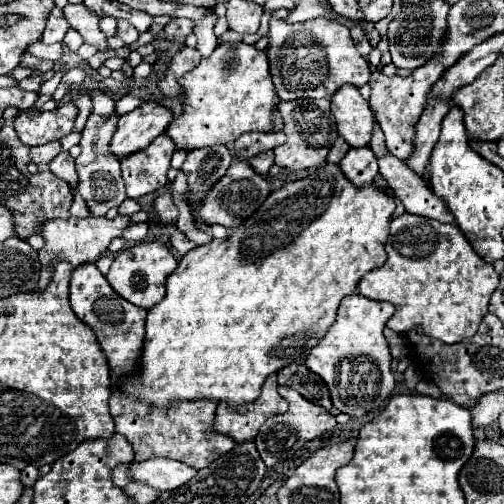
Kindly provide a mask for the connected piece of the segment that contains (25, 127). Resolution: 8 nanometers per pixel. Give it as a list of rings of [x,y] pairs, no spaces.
[[[63,103],[53,111],[37,111],[33,115],[21,113],[15,119],[15,131],[25,145],[45,145],[49,141],[59,141],[73,131],[73,123],[79,109],[73,103]]]

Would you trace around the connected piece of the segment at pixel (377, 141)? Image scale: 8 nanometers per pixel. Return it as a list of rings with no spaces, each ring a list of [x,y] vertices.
[[[373,113],[373,117],[374,117],[376,126],[373,130],[373,136],[370,142],[370,146],[377,158],[377,157],[381,157],[383,155],[389,154],[389,151],[384,142],[385,141],[384,134],[377,123],[377,119],[374,113]]]

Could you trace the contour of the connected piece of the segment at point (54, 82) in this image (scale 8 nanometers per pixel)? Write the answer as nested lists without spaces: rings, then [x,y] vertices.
[[[61,69],[61,71],[55,71],[55,77],[53,77],[53,79],[49,79],[47,83],[43,83],[39,93],[41,93],[41,95],[53,95],[53,93],[55,93],[55,89],[57,89],[57,85],[61,83],[61,77],[63,77],[65,73],[67,73],[65,69]]]

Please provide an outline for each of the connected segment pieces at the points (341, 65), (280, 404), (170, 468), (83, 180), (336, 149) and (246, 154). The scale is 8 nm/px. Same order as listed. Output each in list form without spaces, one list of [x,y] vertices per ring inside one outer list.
[[[271,19],[267,59],[279,101],[329,99],[341,85],[351,83],[361,87],[371,75],[369,63],[359,55],[349,29],[331,19],[313,19],[295,25],[285,23],[283,19]]]
[[[269,375],[263,393],[239,409],[233,409],[225,401],[219,403],[217,415],[215,415],[215,429],[223,435],[233,437],[237,443],[245,443],[249,439],[255,439],[259,427],[273,415],[285,413],[287,405],[285,399],[277,393],[277,375]]]
[[[147,459],[129,465],[131,481],[153,487],[155,491],[171,491],[185,485],[197,471],[175,459]]]
[[[89,91],[93,99],[93,113],[89,115],[89,121],[85,125],[85,135],[81,137],[81,155],[75,159],[77,165],[77,175],[79,175],[79,185],[77,191],[85,199],[89,211],[93,217],[105,215],[111,207],[119,207],[125,199],[125,185],[121,179],[121,169],[119,161],[111,157],[109,153],[109,141],[117,129],[119,115],[115,113],[115,101],[105,93],[105,91]]]
[[[337,137],[337,141],[333,143],[333,147],[331,147],[329,155],[327,155],[327,161],[329,161],[329,163],[339,163],[339,161],[345,157],[347,151],[349,151],[349,145],[347,145],[341,137]]]
[[[283,131],[248,132],[235,141],[233,149],[239,157],[251,159],[265,149],[273,149],[277,145],[283,145],[285,141],[287,141],[287,135]]]

